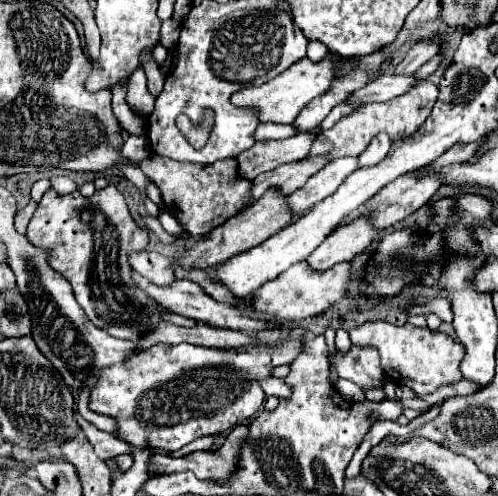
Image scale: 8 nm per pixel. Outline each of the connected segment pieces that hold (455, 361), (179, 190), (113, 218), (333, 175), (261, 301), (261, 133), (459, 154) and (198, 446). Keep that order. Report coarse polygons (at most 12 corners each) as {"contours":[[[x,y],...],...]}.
{"contours":[[[366,322],[372,345],[396,384],[418,396],[462,380],[462,344],[441,331]],[[234,158],[138,166],[168,212],[202,238],[246,204]],[[114,184],[50,188],[26,236],[76,302],[136,342],[162,320],[130,278],[148,234]],[[358,158],[328,162],[286,198],[290,214],[302,216],[334,194],[354,172]],[[350,262],[290,266],[252,296],[254,312],[292,322],[348,296]],[[264,124],[256,128],[256,140],[290,138],[296,128]],[[482,142],[458,144],[428,168],[470,162]],[[212,436],[198,438],[169,456],[184,456],[194,450],[210,450]]]}

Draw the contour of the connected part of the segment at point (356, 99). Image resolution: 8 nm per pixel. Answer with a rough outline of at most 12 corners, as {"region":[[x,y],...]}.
{"region":[[386,72],[346,102],[388,102],[406,94],[416,76]]}

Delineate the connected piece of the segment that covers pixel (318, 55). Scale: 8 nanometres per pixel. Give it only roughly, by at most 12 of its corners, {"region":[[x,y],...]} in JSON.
{"region":[[322,42],[308,44],[308,58],[320,62],[328,56]]}

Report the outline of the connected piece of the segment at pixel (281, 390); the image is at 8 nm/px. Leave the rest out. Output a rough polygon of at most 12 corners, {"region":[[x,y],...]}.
{"region":[[270,376],[260,382],[268,396],[290,396],[284,380]]}

